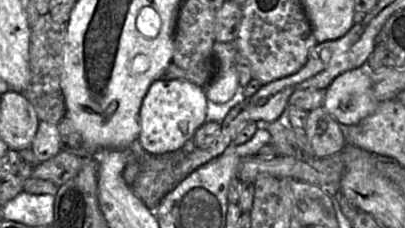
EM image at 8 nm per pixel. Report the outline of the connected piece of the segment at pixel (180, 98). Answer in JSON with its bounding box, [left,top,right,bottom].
[137,79,208,155]

